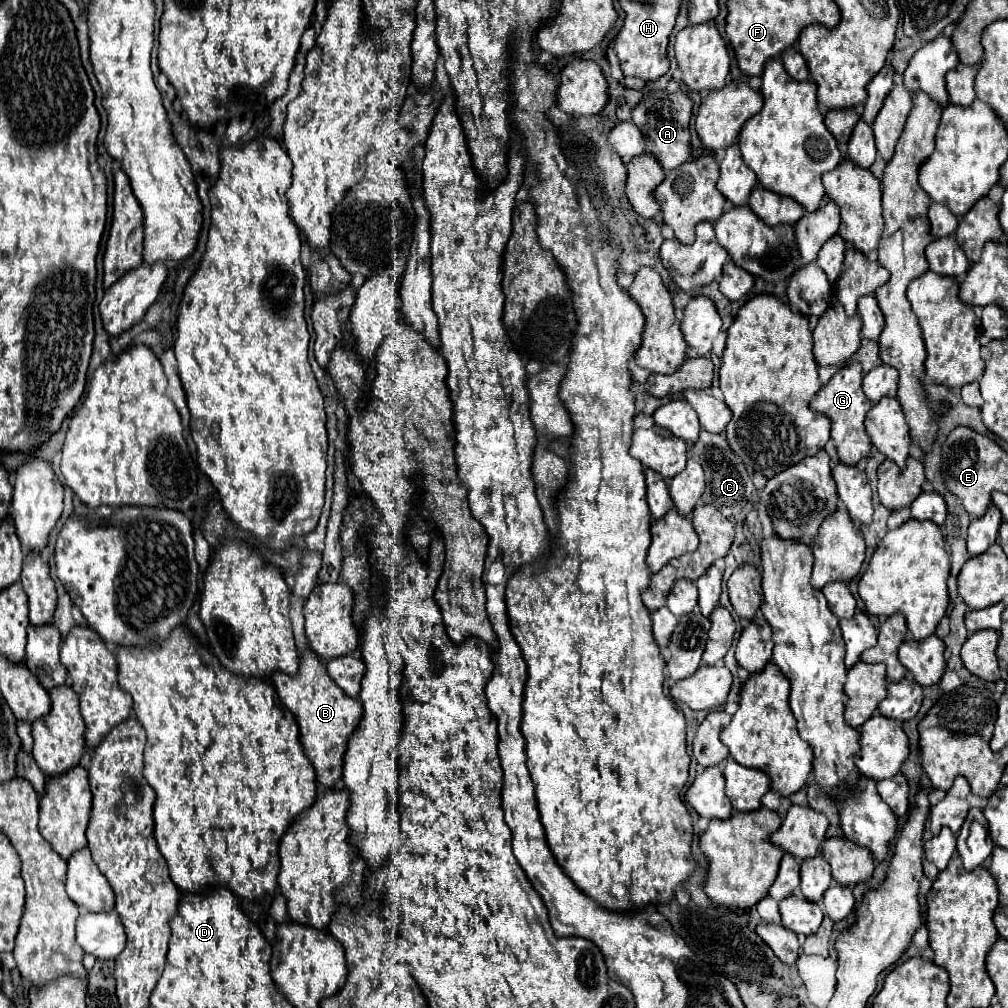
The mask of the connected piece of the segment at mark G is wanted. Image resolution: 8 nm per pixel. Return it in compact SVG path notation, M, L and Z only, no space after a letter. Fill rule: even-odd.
M847 363L841 367L841 371L837 375L831 377L831 381L827 385L821 387L817 397L811 401L811 409L815 413L829 417L829 421L831 421L831 439L835 441L837 457L839 457L841 465L857 465L863 457L869 457L871 447L873 447L871 437L865 429L865 415L871 409L871 401L865 397L863 389L861 389L861 381L863 381L861 367L857 363L855 365Z

